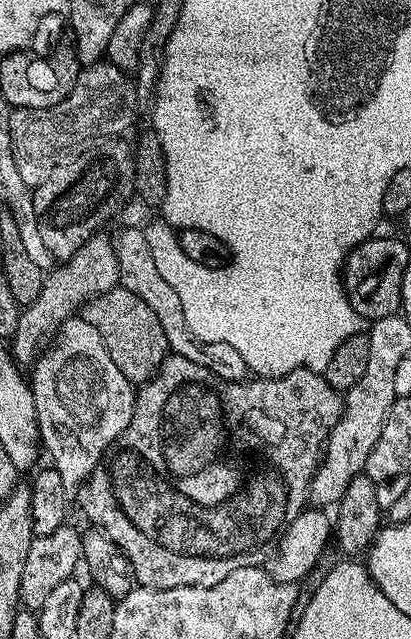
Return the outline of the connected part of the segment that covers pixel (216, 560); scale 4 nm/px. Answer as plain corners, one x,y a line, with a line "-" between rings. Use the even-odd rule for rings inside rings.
170,353
152,378
136,391
137,403
131,416
131,424
117,439
108,455
107,461
94,470
93,475
83,487
85,493
85,514
92,525
108,536
127,556
133,569
137,586
146,586
152,590
166,590
180,586
210,586
227,580
235,568
261,566
272,555
277,541
289,526
290,518
299,516
306,509
309,496
309,482
313,478
321,455
329,441
331,428
341,418
343,409
342,395
331,384
327,384
324,373
315,370
296,370
287,372
282,378
254,377
244,382
228,382
215,372
207,372
199,364
183,356

